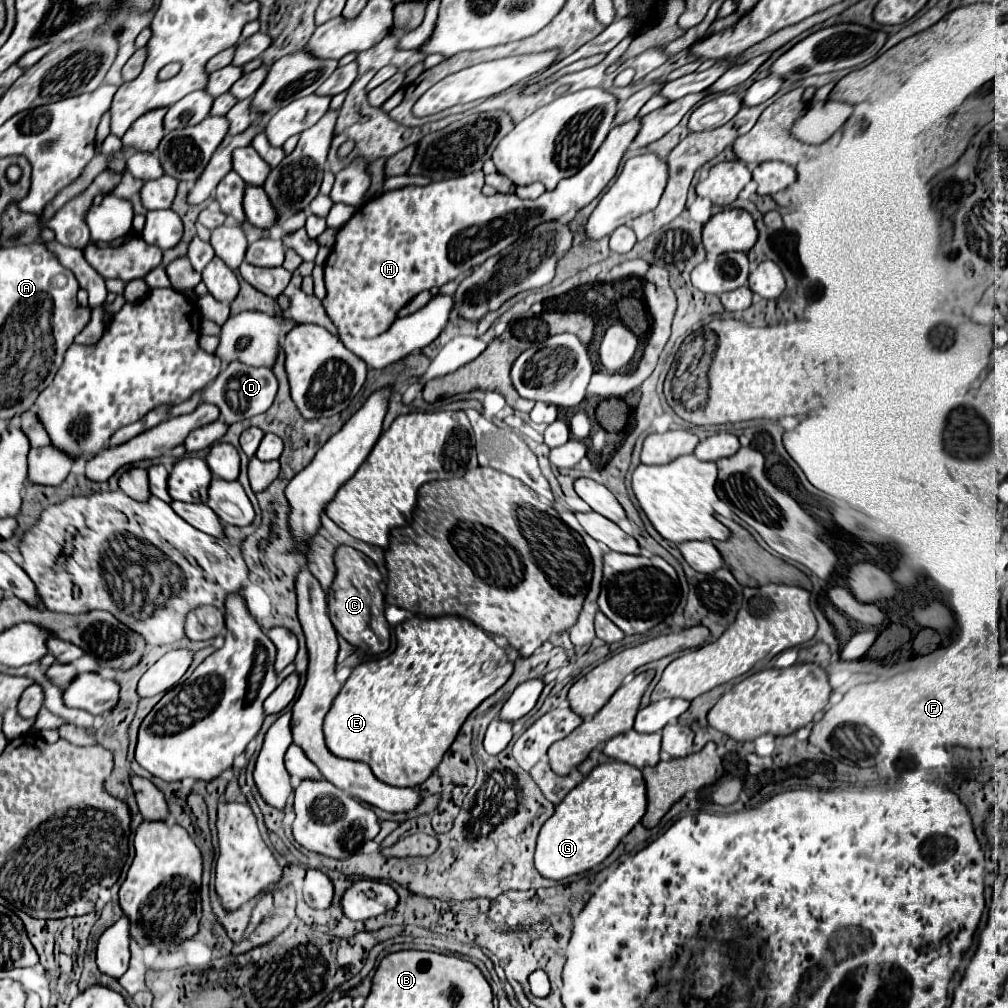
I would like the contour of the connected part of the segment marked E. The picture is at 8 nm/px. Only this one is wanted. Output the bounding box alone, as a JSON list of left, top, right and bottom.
[323,615,513,787]

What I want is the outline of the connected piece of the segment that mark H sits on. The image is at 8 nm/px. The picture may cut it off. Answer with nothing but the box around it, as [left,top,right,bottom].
[323,117,639,337]

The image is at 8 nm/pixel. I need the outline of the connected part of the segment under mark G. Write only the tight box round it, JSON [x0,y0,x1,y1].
[535,761,645,879]

